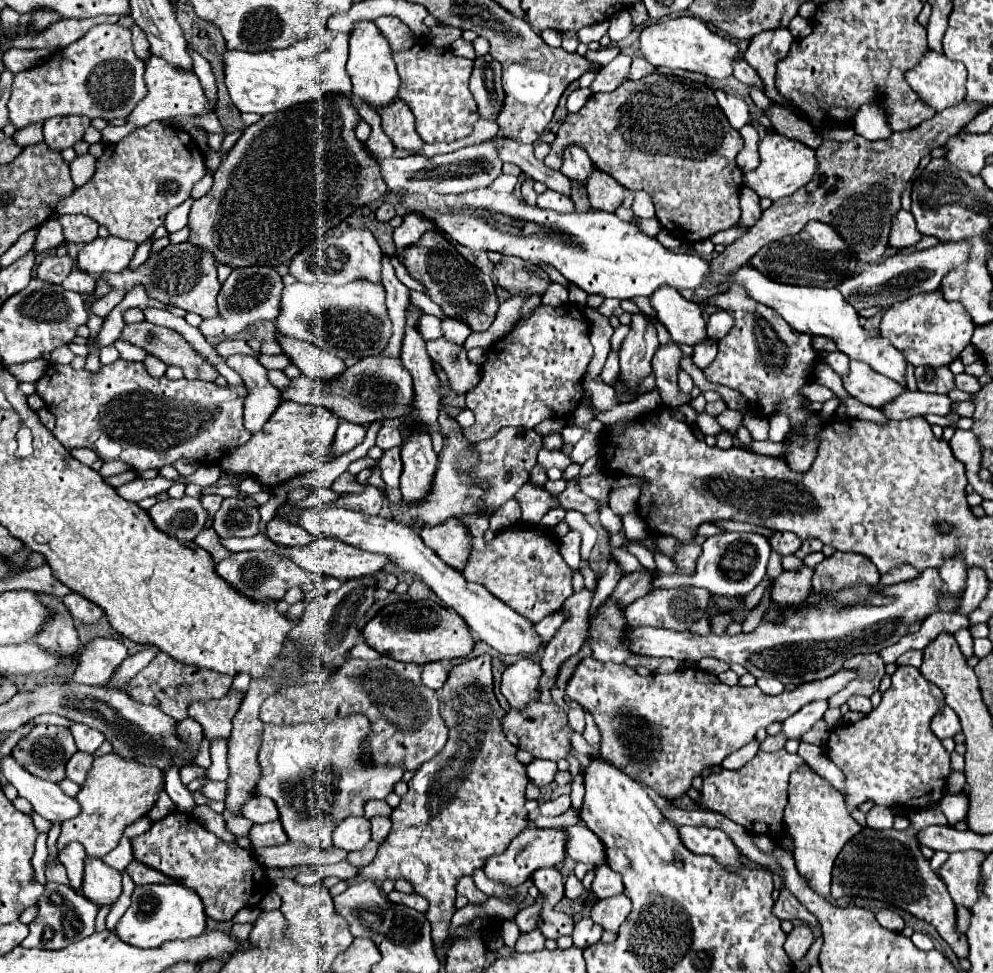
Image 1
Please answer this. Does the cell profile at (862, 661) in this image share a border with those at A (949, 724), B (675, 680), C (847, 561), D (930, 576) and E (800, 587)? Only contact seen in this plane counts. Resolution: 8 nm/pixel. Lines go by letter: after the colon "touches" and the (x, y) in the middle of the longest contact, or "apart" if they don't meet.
A: apart
B: touches (848, 683)
C: apart
D: touches (858, 654)
E: apart

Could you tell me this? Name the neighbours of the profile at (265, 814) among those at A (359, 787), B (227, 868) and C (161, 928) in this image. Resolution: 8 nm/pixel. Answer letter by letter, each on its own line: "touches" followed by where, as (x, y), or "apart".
A: touches (273, 802)
B: apart
C: apart

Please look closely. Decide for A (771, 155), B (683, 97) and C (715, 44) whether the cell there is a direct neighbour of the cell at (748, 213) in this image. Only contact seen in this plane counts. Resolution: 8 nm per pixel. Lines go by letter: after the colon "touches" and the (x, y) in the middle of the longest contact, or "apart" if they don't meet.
A: touches (752, 190)
B: touches (739, 205)
C: apart

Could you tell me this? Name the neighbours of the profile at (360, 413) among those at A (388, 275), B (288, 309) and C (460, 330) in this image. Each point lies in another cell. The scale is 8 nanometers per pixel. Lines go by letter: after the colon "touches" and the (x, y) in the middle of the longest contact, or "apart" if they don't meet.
A: touches (390, 356)
B: touches (369, 356)
C: apart

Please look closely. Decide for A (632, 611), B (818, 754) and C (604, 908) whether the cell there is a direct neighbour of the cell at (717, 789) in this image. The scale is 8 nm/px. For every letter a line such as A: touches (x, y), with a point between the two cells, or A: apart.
A: apart
B: touches (801, 758)
C: apart

